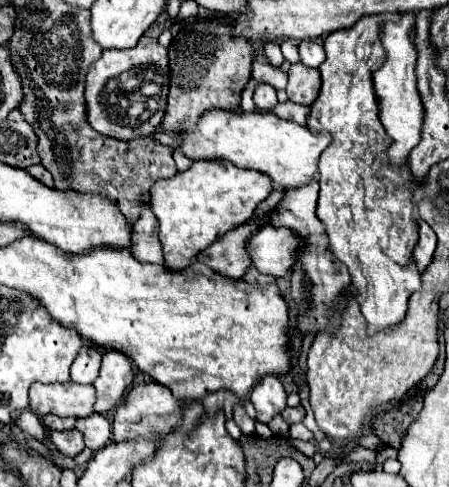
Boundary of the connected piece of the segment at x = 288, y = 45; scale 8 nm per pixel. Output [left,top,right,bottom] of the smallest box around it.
[280,39,300,63]

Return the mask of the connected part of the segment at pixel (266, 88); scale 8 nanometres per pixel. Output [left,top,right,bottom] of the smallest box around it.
[254,85,278,111]

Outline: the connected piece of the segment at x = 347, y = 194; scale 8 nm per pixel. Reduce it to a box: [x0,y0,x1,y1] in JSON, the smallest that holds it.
[308,13,420,335]

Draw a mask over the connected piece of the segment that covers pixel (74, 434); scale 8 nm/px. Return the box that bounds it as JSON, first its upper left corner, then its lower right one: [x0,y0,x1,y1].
[48,429,84,457]

